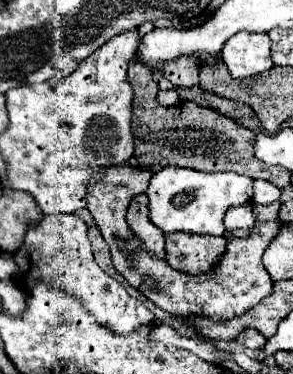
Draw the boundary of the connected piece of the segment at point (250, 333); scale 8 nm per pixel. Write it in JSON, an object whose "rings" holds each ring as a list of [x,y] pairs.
{"rings":[[[243,329],[239,335],[237,335],[237,341],[241,345],[245,345],[247,349],[261,349],[265,345],[265,337],[259,333],[259,331],[253,331],[253,329]]]}

